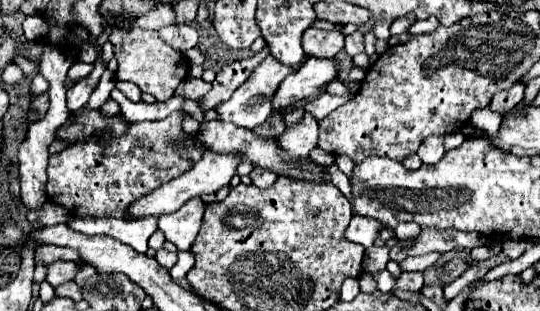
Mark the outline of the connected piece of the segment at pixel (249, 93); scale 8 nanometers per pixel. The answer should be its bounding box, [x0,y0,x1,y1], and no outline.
[216,55,294,129]

